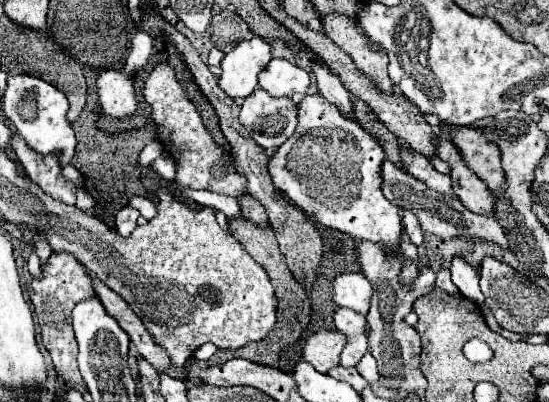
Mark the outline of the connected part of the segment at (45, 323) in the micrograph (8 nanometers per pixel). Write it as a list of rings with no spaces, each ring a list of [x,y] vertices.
[[[51,253],[47,263],[41,267],[41,273],[43,275],[39,279],[33,277],[33,281],[27,287],[29,299],[35,309],[35,321],[39,323],[39,329],[41,329],[41,341],[49,351],[57,373],[69,385],[83,385],[83,379],[77,367],[77,341],[71,327],[71,309],[77,301],[91,297],[95,293],[93,281],[87,275],[87,267],[81,261],[77,261],[77,257],[71,253]]]

